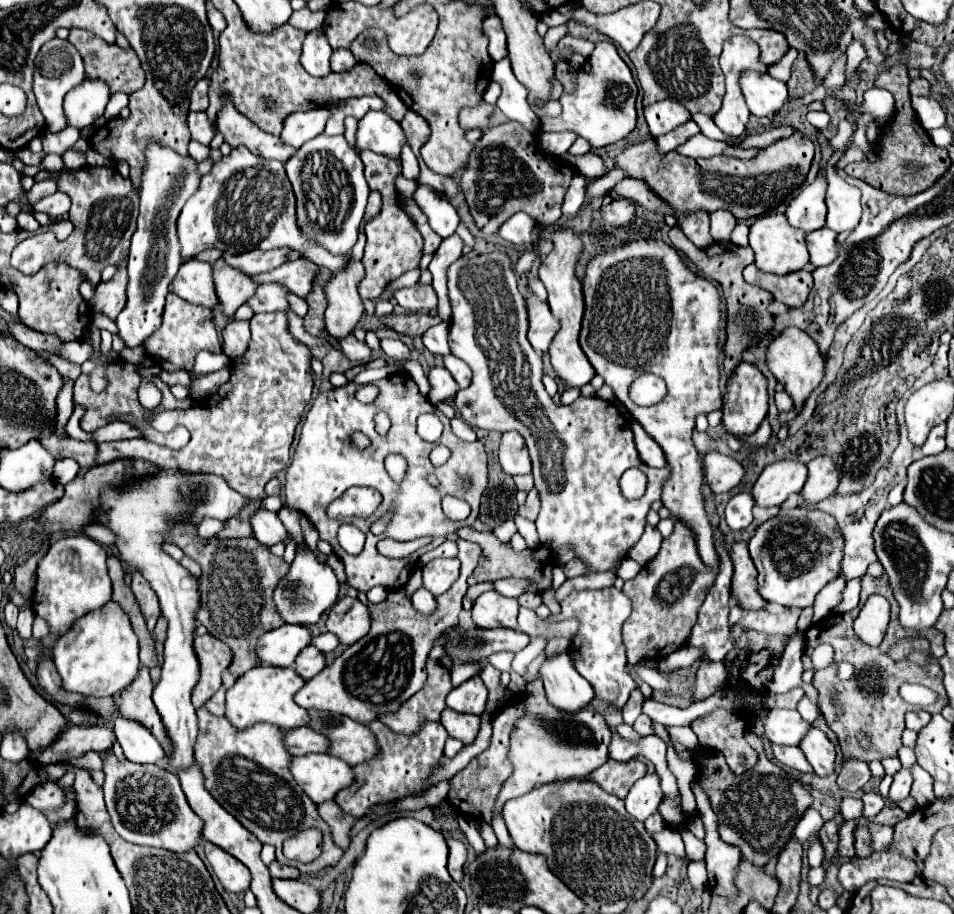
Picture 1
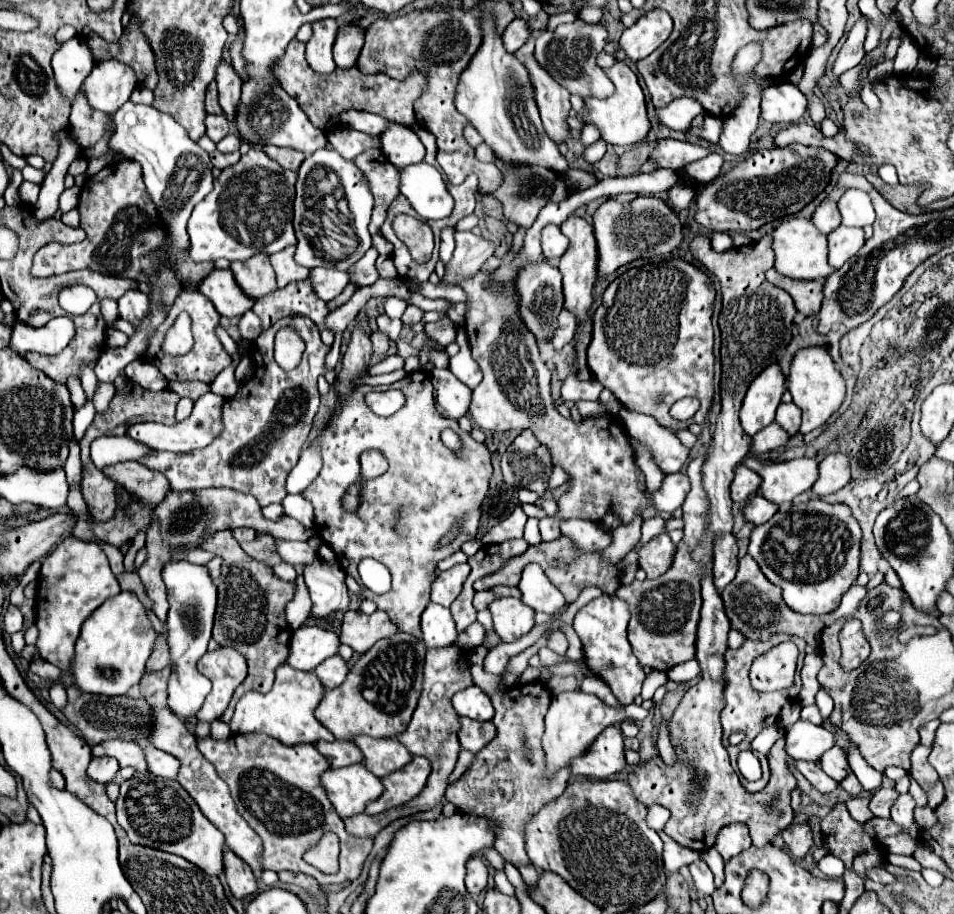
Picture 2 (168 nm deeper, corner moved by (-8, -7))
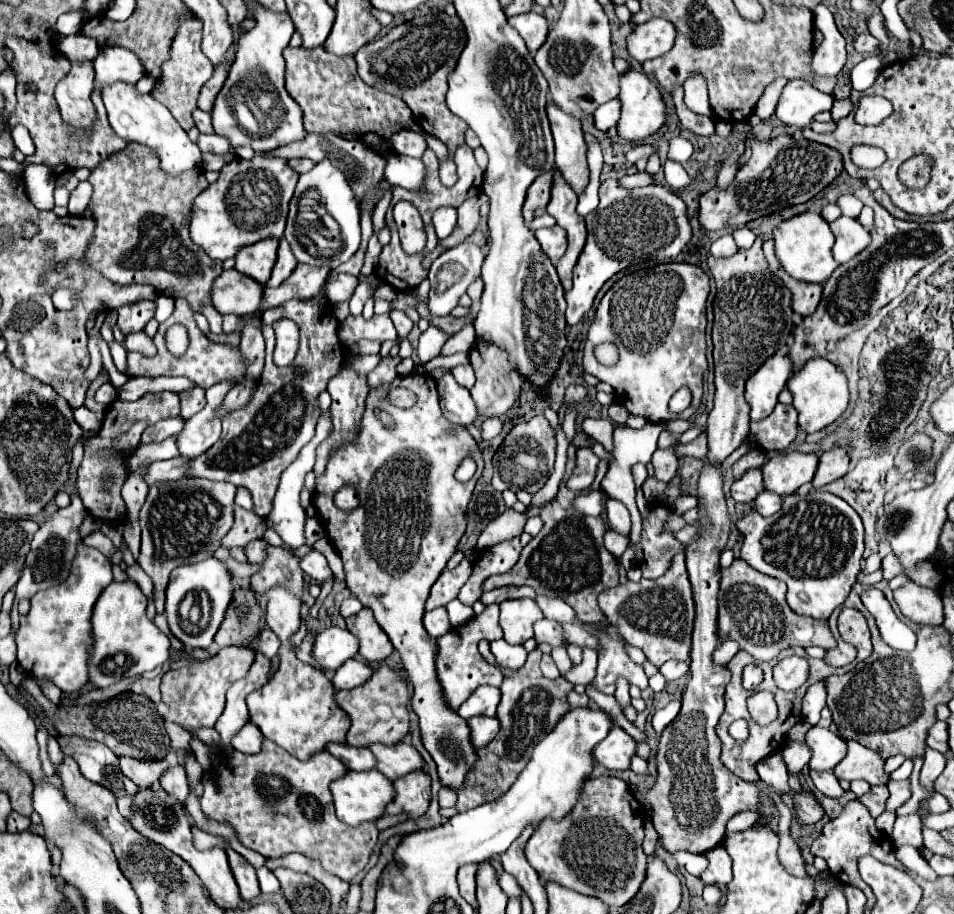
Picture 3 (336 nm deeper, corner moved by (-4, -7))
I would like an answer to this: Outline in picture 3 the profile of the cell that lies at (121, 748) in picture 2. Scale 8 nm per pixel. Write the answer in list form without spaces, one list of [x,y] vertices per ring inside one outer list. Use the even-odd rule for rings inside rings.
[[[121,757],[121,771],[125,777],[129,777],[135,785],[143,787],[153,787],[159,783],[159,777],[169,769],[169,761],[155,761],[155,763],[143,763],[137,759],[127,759]]]

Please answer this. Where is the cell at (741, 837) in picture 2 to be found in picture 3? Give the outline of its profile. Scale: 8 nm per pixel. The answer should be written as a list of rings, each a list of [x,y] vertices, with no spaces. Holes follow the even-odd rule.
[[[743,811],[743,813],[739,813],[739,815],[735,815],[733,819],[729,819],[729,823],[727,823],[727,831],[731,833],[731,831],[745,831],[747,827],[751,827],[751,825],[755,825],[755,821],[759,821],[759,813],[757,811]]]

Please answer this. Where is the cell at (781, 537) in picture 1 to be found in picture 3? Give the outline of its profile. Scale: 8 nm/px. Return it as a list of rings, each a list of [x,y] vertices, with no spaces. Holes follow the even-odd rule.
[[[809,491],[807,495],[787,495],[783,499],[781,511],[771,517],[761,517],[757,511],[751,511],[743,519],[737,521],[737,529],[743,533],[741,559],[747,561],[753,569],[777,577],[787,583],[787,603],[797,615],[807,615],[813,619],[829,619],[833,609],[843,605],[849,595],[857,575],[861,571],[863,559],[863,523],[855,509],[845,503],[841,497]]]

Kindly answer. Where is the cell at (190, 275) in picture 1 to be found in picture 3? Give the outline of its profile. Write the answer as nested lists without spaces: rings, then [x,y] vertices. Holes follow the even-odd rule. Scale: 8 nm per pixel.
[[[237,269],[223,271],[213,283],[213,303],[221,315],[251,315],[261,309],[263,285]]]

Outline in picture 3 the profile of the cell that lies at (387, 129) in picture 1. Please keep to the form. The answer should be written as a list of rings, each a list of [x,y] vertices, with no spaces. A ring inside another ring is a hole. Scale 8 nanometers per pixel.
[[[399,131],[393,139],[393,149],[399,155],[407,155],[407,157],[421,157],[427,149],[427,141],[425,135],[421,131]]]

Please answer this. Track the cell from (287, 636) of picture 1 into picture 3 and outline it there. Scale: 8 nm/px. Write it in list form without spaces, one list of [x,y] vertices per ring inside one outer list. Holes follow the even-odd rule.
[[[327,627],[325,631],[317,633],[313,657],[321,665],[321,669],[335,671],[347,659],[353,659],[357,651],[359,651],[359,639],[353,633],[339,627]]]

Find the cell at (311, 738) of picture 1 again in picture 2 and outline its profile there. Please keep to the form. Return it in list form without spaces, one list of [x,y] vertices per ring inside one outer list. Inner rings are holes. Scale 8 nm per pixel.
[[[335,739],[331,743],[317,741],[315,747],[323,757],[327,757],[331,767],[343,767],[343,765],[347,767],[347,765],[359,763],[363,757],[361,751],[351,741],[341,741],[341,739]]]

